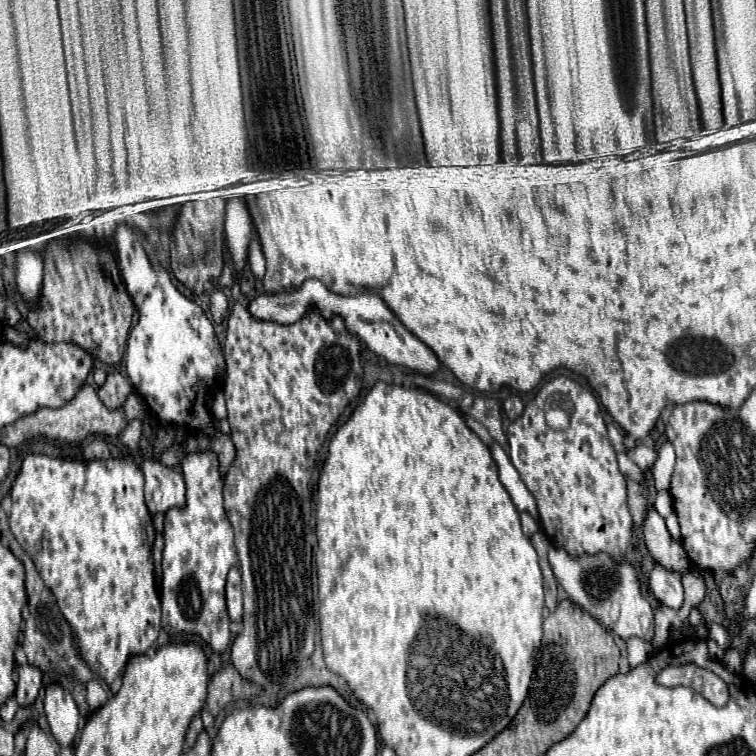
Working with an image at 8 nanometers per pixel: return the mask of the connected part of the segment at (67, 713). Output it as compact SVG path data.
M48 685L44 697L44 711L52 735L60 743L60 747L70 747L78 733L78 707L70 695L60 685Z

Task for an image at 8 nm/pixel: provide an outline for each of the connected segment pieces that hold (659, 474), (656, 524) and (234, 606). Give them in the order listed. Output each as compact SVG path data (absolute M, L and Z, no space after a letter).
M664 441L664 445L658 449L658 459L656 459L656 465L652 469L652 479L654 479L656 491L670 491L674 463L676 463L674 449L668 441Z
M654 509L646 513L642 531L644 531L644 543L656 563L660 563L668 571L678 571L678 573L690 571L690 561L686 559L682 541L674 539L668 533L664 519Z
M232 567L226 581L226 605L230 619L242 623L242 583L240 583L240 569Z

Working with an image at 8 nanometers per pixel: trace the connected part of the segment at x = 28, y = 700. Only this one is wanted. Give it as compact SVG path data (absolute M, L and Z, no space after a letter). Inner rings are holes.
M26 665L18 667L18 683L16 683L16 699L20 705L32 705L42 687L42 671L38 667Z

